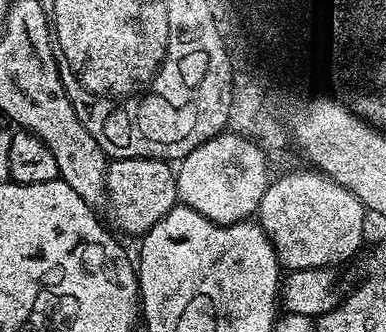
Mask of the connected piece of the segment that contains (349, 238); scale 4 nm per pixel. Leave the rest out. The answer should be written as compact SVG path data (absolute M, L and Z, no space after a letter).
M309 172L275 176L266 186L256 214L279 262L287 270L339 267L357 255L366 233L366 205L325 173Z

